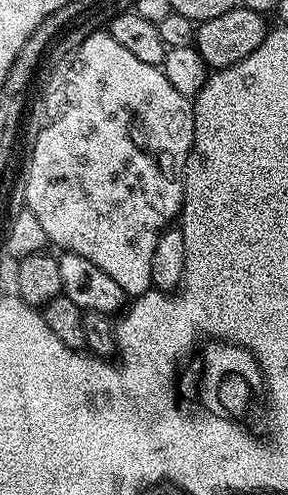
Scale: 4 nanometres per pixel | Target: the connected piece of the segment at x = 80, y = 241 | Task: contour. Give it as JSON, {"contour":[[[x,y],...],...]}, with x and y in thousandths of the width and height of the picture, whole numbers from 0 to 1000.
{"contour":[[[351,57],[326,69],[309,69],[267,95],[253,101],[253,111],[229,121],[215,133],[198,133],[184,141],[184,152],[170,158],[170,168],[156,174],[156,248],[142,255],[142,265],[128,271],[128,281],[115,287],[115,313],[101,319],[101,337],[87,343],[87,408],[83,414],[115,430],[122,444],[135,444],[135,455],[149,459],[160,483],[174,491],[184,489],[198,497],[215,497],[215,507],[271,513],[299,525],[316,525],[316,533],[333,533],[340,541],[358,541],[358,549],[372,549],[372,558],[385,558],[385,566],[399,566],[399,574],[413,574],[413,582],[427,582],[427,590],[441,598],[472,598],[507,594],[531,578],[524,566],[524,517],[538,517],[538,493],[552,493],[552,477],[566,467],[590,463],[618,446],[628,430],[628,414],[642,408],[642,333],[656,321],[656,309],[670,297],[670,210],[653,198],[639,198],[622,186],[608,186],[608,178],[594,178],[594,162],[580,162],[580,154],[559,141],[556,133],[528,133],[524,129],[497,129],[497,121],[476,119],[455,105],[441,105],[441,97],[424,97],[399,73],[378,69],[375,59]]]}

